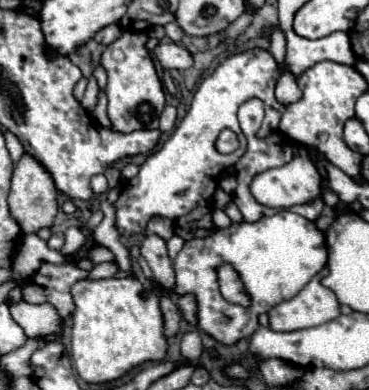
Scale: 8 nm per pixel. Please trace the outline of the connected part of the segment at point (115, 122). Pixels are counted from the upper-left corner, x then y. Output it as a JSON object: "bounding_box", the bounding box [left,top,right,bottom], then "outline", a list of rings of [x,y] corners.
{"bounding_box":[101,33,165,133],"outline":[[[123,33],[115,43],[111,43],[103,55],[101,65],[107,71],[107,89],[105,95],[109,99],[109,119],[115,131],[131,133],[137,129],[159,129],[159,117],[165,107],[163,85],[157,77],[153,59],[145,47],[145,33]]]}

